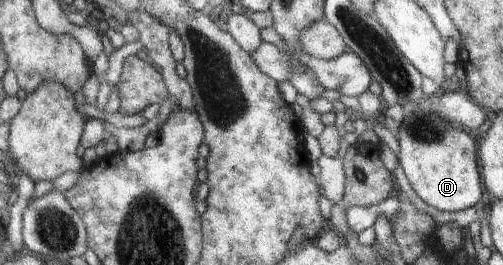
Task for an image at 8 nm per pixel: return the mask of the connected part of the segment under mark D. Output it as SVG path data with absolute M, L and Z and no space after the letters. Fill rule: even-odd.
M418 115L414 119L407 116L397 132L399 140L399 164L415 194L434 208L443 212L457 212L471 208L483 196L477 160L475 160L475 142L465 134L465 130L447 122L443 116L429 116L425 120Z

